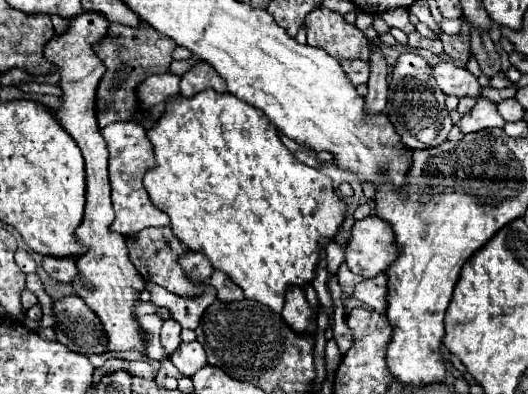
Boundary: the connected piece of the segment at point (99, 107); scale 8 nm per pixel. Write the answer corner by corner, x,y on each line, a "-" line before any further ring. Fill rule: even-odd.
118,23
110,25
104,39
94,45
96,55
106,65
106,73
96,89
96,121
100,129
104,129
114,121
142,123
142,113
136,113
138,95
134,93
134,89
138,89
138,85
142,85
146,77
170,71
174,49
176,49
176,43
170,37
158,33
146,23
142,23
142,27
138,29
130,29

